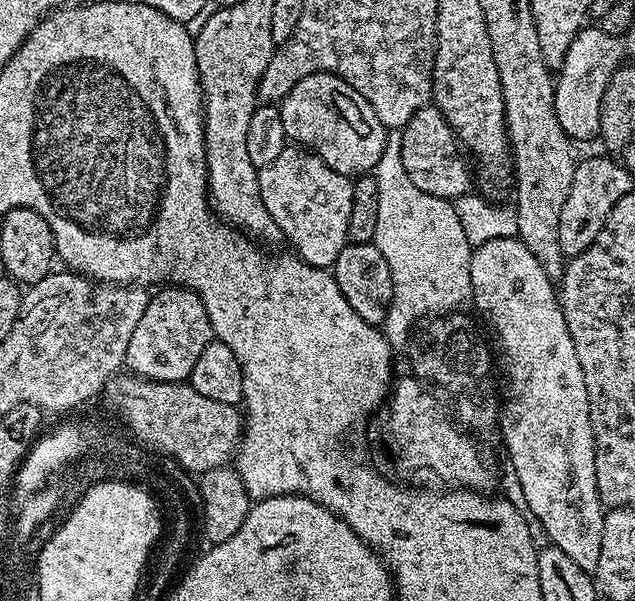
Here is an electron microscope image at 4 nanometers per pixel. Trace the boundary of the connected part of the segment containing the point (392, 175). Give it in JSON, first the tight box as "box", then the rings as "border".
{"box":[374,131,473,349],"border":[[[400,131],[387,132],[388,140],[382,149],[382,157],[375,169],[378,185],[378,229],[374,240],[378,253],[386,257],[386,265],[390,265],[390,277],[394,285],[394,293],[390,301],[390,309],[386,313],[382,330],[384,338],[394,349],[404,349],[414,328],[429,317],[444,317],[455,312],[472,297],[470,285],[470,257],[473,247],[466,241],[466,233],[458,222],[455,202],[442,197],[430,197],[430,193],[422,193],[406,177],[406,168],[402,165],[402,145]]]}

